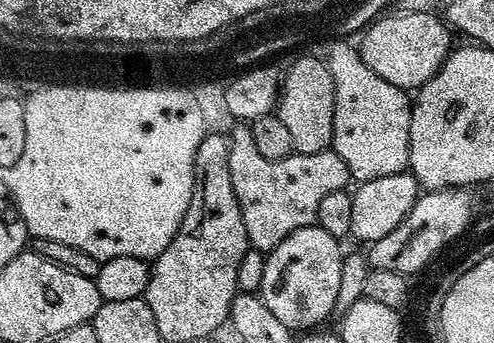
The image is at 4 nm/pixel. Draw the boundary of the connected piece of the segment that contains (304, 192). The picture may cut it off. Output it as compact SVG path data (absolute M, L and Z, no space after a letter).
M250 127L235 128L229 132L229 175L233 178L233 190L237 194L237 202L241 206L241 218L245 222L245 230L250 247L268 254L291 232L315 220L317 206L321 206L321 198L337 188L347 188L349 173L347 163L334 150L322 152L292 151L285 156L276 156L267 160L265 154L257 150L253 142Z

